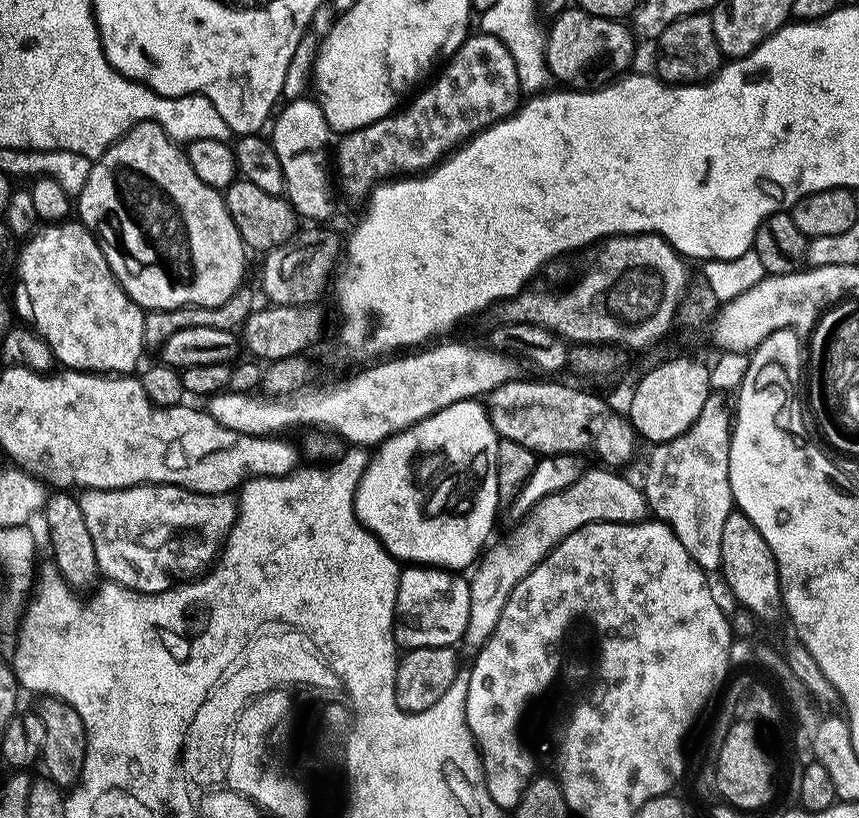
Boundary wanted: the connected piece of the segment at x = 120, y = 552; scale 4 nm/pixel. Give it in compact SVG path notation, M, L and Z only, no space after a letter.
M177 484L90 488L81 491L78 499L87 529L94 540L94 553L101 577L111 583L121 584L124 588L133 588L136 592L153 594L165 592L177 582L199 577L217 559L222 541L234 526L238 511L237 501L231 495L191 492L189 488L180 488Z

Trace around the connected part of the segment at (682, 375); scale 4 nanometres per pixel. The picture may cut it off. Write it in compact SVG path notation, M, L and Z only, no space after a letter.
M680 356L677 360L664 360L656 364L636 384L632 401L626 415L637 437L649 440L649 445L665 444L667 440L678 438L702 414L702 406L710 399L709 365L700 360L687 360Z

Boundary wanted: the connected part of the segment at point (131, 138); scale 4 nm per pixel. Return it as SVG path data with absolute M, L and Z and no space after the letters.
M143 120L140 124L136 124L125 136L121 136L115 144L109 146L100 159L93 163L90 176L78 195L78 212L79 208L79 223L90 229L92 235L96 237L96 241L100 243L100 249L110 270L116 275L116 280L126 290L128 297L145 310L185 306L217 308L222 306L222 302L230 299L245 283L244 252L246 253L246 245L238 234L238 226L234 226L234 218L230 218L230 210L226 210L226 202L221 189L206 186L206 182L202 182L202 178L198 178L198 174L194 174L194 166L190 166L187 151L177 141L171 140L162 130L162 126L158 126L152 120Z

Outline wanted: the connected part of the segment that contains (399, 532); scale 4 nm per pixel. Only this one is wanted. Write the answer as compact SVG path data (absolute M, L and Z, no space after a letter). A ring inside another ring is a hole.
M479 399L454 402L454 406L438 410L438 414L418 422L405 432L399 432L375 449L356 487L356 517L380 539L382 547L398 562L464 570L460 568L468 563L471 565L481 555L485 547L484 539L491 534L492 523L496 520L496 508L501 507L496 469L500 439L488 416L487 407ZM420 483L433 484L444 492L452 492L453 498L464 500L464 504L439 504L432 500L436 496L435 490L424 489ZM424 499L432 500L425 508Z

